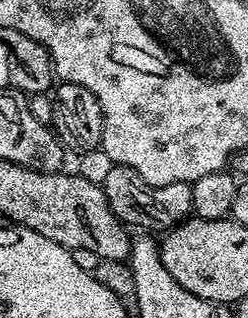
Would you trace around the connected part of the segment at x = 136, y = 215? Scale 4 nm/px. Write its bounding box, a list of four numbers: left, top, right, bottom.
[100,164,192,231]

